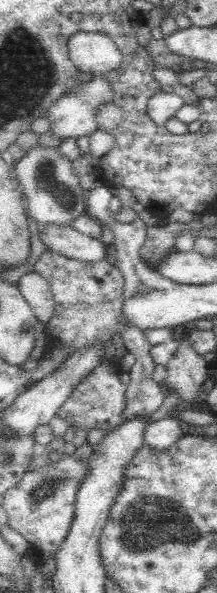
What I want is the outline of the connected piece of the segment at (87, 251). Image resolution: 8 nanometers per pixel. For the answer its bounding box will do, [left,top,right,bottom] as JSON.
[40,228,111,263]

